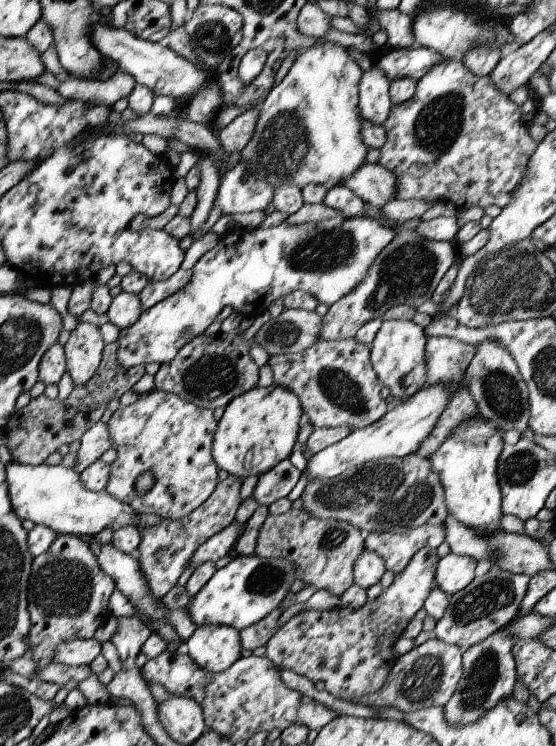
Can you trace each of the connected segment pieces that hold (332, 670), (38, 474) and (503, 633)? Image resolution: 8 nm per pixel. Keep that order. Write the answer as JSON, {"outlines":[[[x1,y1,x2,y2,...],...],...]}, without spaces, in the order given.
{"outlines":[[[423,546,407,567,394,577,392,586,385,588,382,595,373,602,366,601,358,609,338,606,328,611,302,611,293,616,278,632,270,638,266,645,265,655,279,669,292,670,300,676,306,676,312,683,324,682,324,688,335,698,353,701,362,698,364,694,376,692,386,680,391,671,396,656,393,653,393,644,402,636,414,614,423,607,431,590,434,588,436,567,441,558,436,555,436,548]],[[11,461,7,466,9,496,14,512,22,522,32,521,35,525,46,525,58,535,76,535,81,538,96,537,104,528,117,531,130,525,136,526,140,534,144,528,139,525,135,510,119,501,106,490,91,491,82,483,80,475,62,465,22,465]],[[501,628,482,642,469,647,463,653,463,673,458,680,450,700,443,704,443,717,448,725,463,727,475,723,490,712,500,701,512,698,517,682,517,668,512,654,516,640,509,634,509,628]]]}

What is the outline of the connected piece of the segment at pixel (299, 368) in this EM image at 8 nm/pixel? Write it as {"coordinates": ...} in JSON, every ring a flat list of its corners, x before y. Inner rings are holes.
{"coordinates":[[355,338,318,339,302,352,269,358,273,385,290,389,298,396,314,429,344,425,361,429,382,418,390,409,380,396,382,384,374,372,370,353,371,345,359,343]]}

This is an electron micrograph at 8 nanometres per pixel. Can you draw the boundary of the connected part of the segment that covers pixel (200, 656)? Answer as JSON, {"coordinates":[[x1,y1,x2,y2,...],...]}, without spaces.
{"coordinates":[[202,625,184,642,183,650,204,670,221,673,242,654,239,631,226,625]]}

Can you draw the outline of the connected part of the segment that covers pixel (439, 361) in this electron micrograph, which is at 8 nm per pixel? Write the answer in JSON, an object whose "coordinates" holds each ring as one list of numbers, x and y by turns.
{"coordinates":[[430,337,425,344,425,359,427,364,427,381,424,387,444,383,464,381,466,369,477,348,450,337]]}

